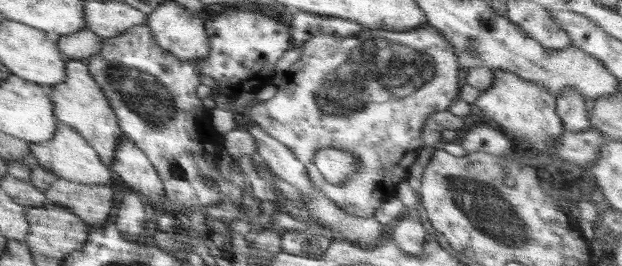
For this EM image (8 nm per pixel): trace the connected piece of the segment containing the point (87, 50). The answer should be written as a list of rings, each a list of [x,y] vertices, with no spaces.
[[[88,29],[72,35],[57,36],[57,46],[67,60],[88,61],[91,56],[99,54],[102,38]]]

